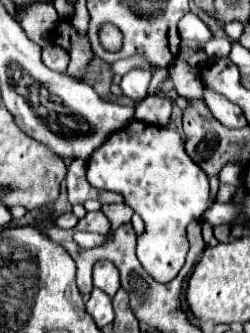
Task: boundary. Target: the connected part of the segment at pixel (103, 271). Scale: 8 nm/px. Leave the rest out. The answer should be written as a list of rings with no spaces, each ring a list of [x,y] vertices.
[[[109,261],[95,263],[95,267],[93,267],[93,285],[101,287],[101,291],[105,291],[109,297],[115,297],[115,293],[121,289],[117,267]]]

